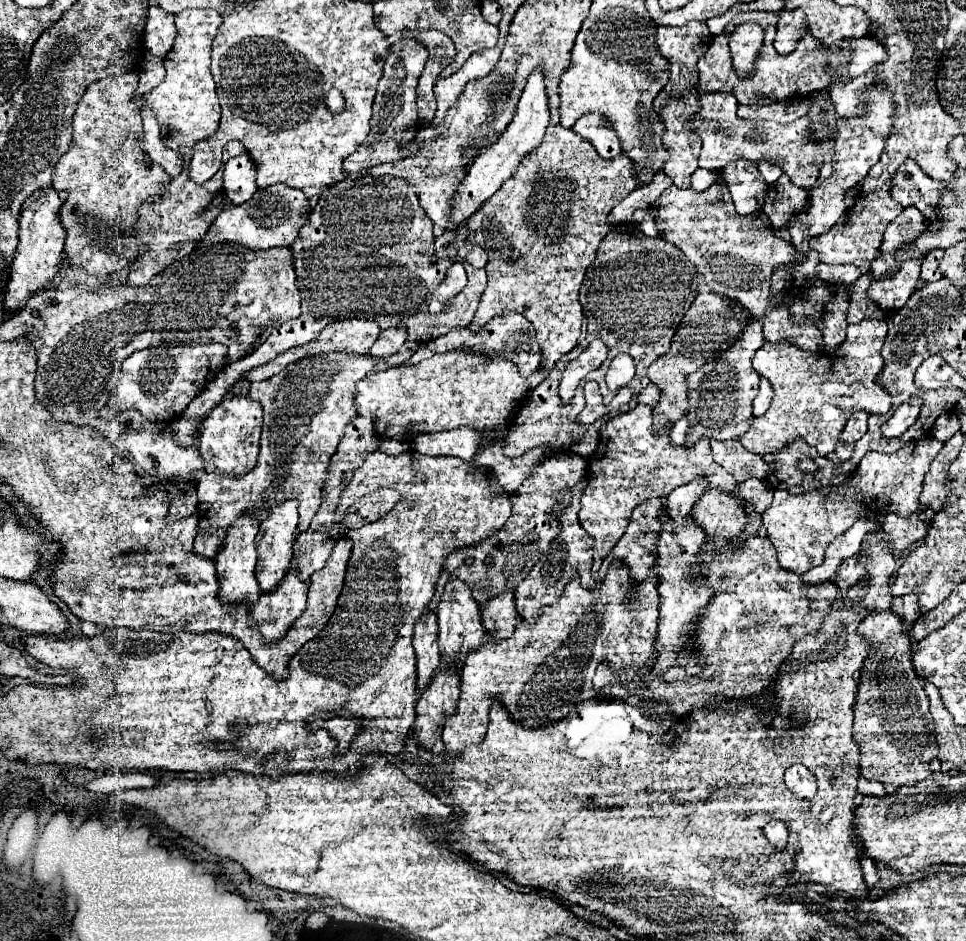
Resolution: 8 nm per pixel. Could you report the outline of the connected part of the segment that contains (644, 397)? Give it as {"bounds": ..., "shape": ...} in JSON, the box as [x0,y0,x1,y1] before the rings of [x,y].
{"bounds":[638,383,662,405],"shape":[[[650,383],[650,385],[638,395],[638,405],[656,405],[656,403],[660,403],[660,397],[662,397],[662,391],[660,391],[654,383]]]}

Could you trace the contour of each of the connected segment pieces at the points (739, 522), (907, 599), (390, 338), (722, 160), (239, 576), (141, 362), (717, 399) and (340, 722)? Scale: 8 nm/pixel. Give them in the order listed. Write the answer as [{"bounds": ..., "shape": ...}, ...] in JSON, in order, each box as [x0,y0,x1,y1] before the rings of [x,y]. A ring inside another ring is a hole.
[{"bounds":[690,487,748,539],"shape":[[[708,487],[698,503],[692,507],[690,517],[704,527],[710,539],[740,539],[742,529],[748,523],[744,501],[736,493],[724,493]]]},{"bounds":[902,593,924,627],"shape":[[[910,593],[910,595],[904,595],[904,611],[902,611],[902,619],[906,621],[908,627],[912,627],[916,621],[918,621],[918,615],[922,617],[924,609],[918,605],[918,593]]]},{"bounds":[370,327,406,357],"shape":[[[390,327],[390,329],[384,329],[380,331],[376,343],[372,345],[370,349],[370,355],[376,355],[376,357],[386,357],[386,355],[392,355],[400,349],[400,345],[406,341],[406,329],[404,327]]]},{"bounds":[688,93,830,189],"shape":[[[730,93],[700,95],[700,109],[688,121],[692,131],[698,133],[698,137],[702,139],[698,167],[722,169],[724,165],[738,159],[770,159],[772,163],[778,163],[784,169],[784,173],[792,179],[792,183],[802,189],[814,187],[814,183],[820,183],[822,179],[826,179],[826,175],[830,175],[830,143],[810,143],[810,123],[806,123],[806,117],[796,119],[788,125],[764,119],[752,121],[740,119],[736,115],[736,107],[738,101]]]},{"bounds":[216,507,260,605],"shape":[[[258,507],[248,509],[240,519],[236,519],[228,531],[226,531],[226,539],[224,545],[220,547],[222,551],[218,551],[216,555],[216,573],[218,573],[218,583],[220,583],[220,599],[226,603],[236,603],[236,601],[246,601],[252,605],[254,599],[258,599],[260,595],[260,587],[254,575],[256,569],[256,549],[254,549],[254,537],[258,533],[258,517],[256,517]]]},{"bounds":[108,343,227,419],"shape":[[[221,343],[148,347],[142,351],[134,351],[120,365],[122,379],[108,405],[116,409],[116,413],[138,409],[148,419],[154,419],[164,413],[180,415],[188,407],[188,403],[198,395],[198,391],[206,387],[208,379],[214,379],[214,375],[224,367],[224,357],[227,353],[227,346]]]},{"bounds":[686,321,764,439],"shape":[[[752,321],[746,331],[742,331],[738,343],[724,351],[718,359],[712,359],[708,365],[700,367],[688,377],[690,391],[690,431],[686,439],[738,439],[752,423],[752,399],[758,395],[758,373],[752,367],[752,359],[758,347],[762,347],[764,335],[762,325]]]},{"bounds":[310,715,360,753],"shape":[[[318,715],[318,719],[310,719],[312,727],[322,727],[332,733],[332,737],[338,739],[338,753],[344,753],[354,739],[354,735],[360,731],[360,725],[352,715]]]}]

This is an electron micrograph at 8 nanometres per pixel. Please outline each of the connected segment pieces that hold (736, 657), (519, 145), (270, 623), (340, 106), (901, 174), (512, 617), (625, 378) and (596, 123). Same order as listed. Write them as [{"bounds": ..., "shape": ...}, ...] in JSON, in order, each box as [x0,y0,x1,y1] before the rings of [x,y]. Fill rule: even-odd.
[{"bounds":[594,535,836,715],"shape":[[[752,535],[746,541],[742,541],[740,545],[732,547],[732,549],[720,549],[710,553],[710,559],[698,565],[702,571],[702,583],[710,589],[714,589],[714,595],[710,599],[710,603],[704,607],[702,617],[694,623],[696,631],[690,637],[688,649],[692,651],[694,659],[698,659],[700,665],[700,675],[690,675],[686,671],[686,667],[668,667],[666,673],[656,675],[654,673],[654,663],[658,659],[658,653],[654,651],[652,657],[648,659],[648,665],[642,665],[634,671],[634,675],[630,675],[630,671],[620,669],[614,671],[612,665],[608,661],[602,661],[594,673],[594,691],[598,691],[598,697],[628,697],[628,695],[638,695],[640,699],[656,699],[656,701],[668,701],[674,705],[674,713],[676,715],[684,715],[688,713],[690,707],[700,707],[702,703],[710,701],[716,695],[724,695],[724,697],[756,697],[758,701],[768,699],[768,689],[772,685],[774,675],[778,673],[778,665],[790,655],[790,647],[794,645],[794,641],[798,641],[802,635],[806,633],[814,633],[824,615],[830,611],[832,601],[836,599],[836,585],[834,581],[824,581],[824,583],[804,583],[802,575],[786,571],[780,567],[778,559],[776,559],[776,551],[774,545],[770,543],[768,537],[760,537],[760,535]]]},{"bounds":[450,69,550,225],"shape":[[[534,69],[526,81],[526,87],[518,101],[518,107],[514,111],[514,119],[506,127],[506,131],[498,135],[498,139],[492,145],[488,145],[480,151],[480,155],[474,159],[474,163],[466,171],[466,177],[458,185],[458,191],[454,195],[452,209],[450,209],[450,223],[454,223],[454,225],[464,223],[486,199],[490,199],[502,187],[502,183],[506,179],[510,179],[514,175],[520,161],[542,143],[548,123],[550,123],[550,113],[548,113],[548,93],[546,93],[544,71]]]},{"bounds":[252,561,308,643],"shape":[[[292,561],[278,587],[260,595],[252,607],[252,617],[266,643],[280,639],[290,623],[302,615],[302,609],[306,609],[306,591],[308,585],[300,579],[300,571]]]},{"bounds":[326,89,344,113],"shape":[[[330,89],[326,95],[326,107],[330,113],[342,113],[344,111],[344,97],[338,89]]]},{"bounds":[890,159,946,221],"shape":[[[906,159],[906,163],[900,165],[896,175],[892,177],[890,195],[900,205],[904,207],[914,205],[922,211],[924,217],[936,221],[934,207],[938,205],[940,189],[944,187],[946,183],[934,181],[926,173],[922,173],[922,169],[918,167],[918,163],[914,163],[914,159]]]},{"bounds":[482,591,518,639],"shape":[[[512,591],[492,597],[482,605],[482,623],[490,635],[498,635],[502,639],[510,637],[510,631],[514,631],[516,621],[518,621],[518,611],[514,605]]]},{"bounds":[606,355,634,391],"shape":[[[616,355],[606,373],[606,385],[610,391],[622,389],[634,377],[634,359],[630,355]]]},{"bounds":[572,115,620,159],"shape":[[[584,115],[580,117],[574,127],[572,127],[580,137],[584,137],[586,141],[590,141],[594,145],[594,149],[598,151],[600,157],[604,159],[614,159],[616,155],[620,155],[620,143],[618,137],[608,131],[608,127],[604,125],[600,115]]]}]

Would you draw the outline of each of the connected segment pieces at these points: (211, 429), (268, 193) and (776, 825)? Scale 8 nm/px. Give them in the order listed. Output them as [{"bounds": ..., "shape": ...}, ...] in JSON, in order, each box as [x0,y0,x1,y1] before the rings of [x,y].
[{"bounds":[200,397,262,475],"shape":[[[250,397],[222,399],[202,421],[200,451],[204,459],[204,469],[212,473],[230,473],[230,475],[242,475],[250,471],[258,457],[260,431],[262,431],[260,401],[252,401]]]},{"bounds":[200,183,312,249],"shape":[[[274,183],[266,189],[258,189],[250,201],[242,205],[226,207],[210,225],[208,233],[200,245],[212,245],[220,241],[240,243],[248,249],[270,249],[270,247],[290,247],[300,233],[300,227],[306,223],[312,207],[306,195],[300,189],[288,187],[284,183]]]},{"bounds":[764,821,788,849],"shape":[[[770,821],[766,827],[764,827],[764,835],[766,839],[778,847],[778,849],[784,849],[786,845],[786,839],[788,839],[788,831],[786,831],[786,825],[782,821]]]}]

